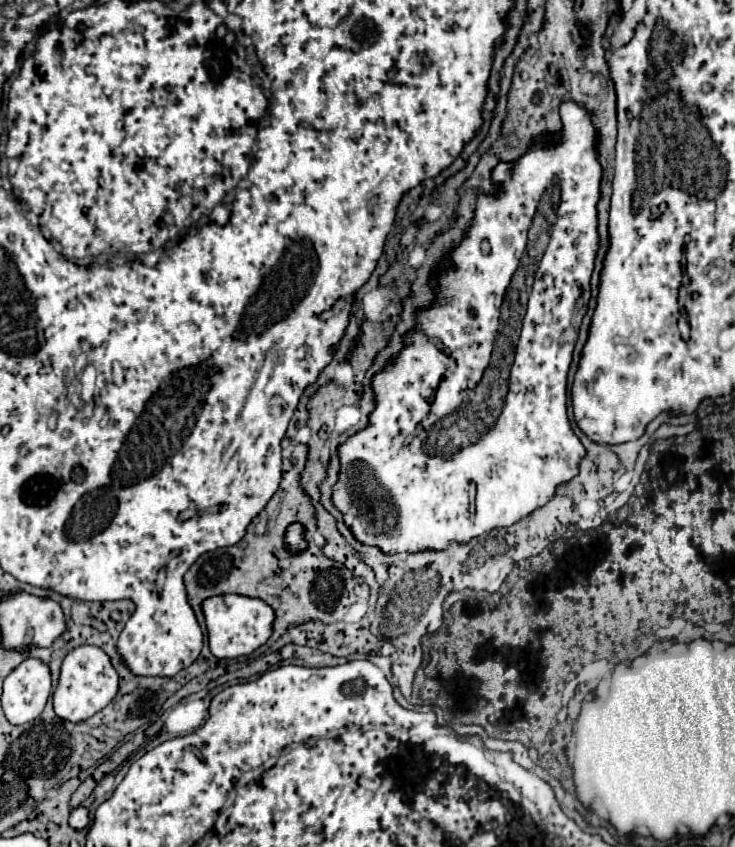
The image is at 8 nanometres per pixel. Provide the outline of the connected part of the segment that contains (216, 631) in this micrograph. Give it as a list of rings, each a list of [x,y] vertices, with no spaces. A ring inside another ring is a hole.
[[[218,595],[218,597],[206,599],[202,609],[206,617],[206,627],[208,627],[210,651],[214,657],[228,659],[228,657],[250,655],[260,645],[264,645],[272,635],[274,609],[260,599],[250,599],[242,595]]]

